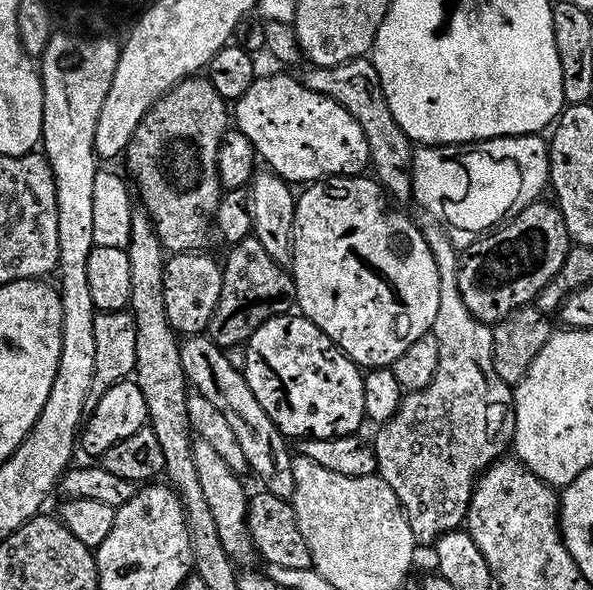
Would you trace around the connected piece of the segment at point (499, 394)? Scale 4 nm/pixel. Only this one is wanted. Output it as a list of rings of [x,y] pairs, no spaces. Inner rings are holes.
[[[416,216],[415,222],[419,230],[423,233],[423,237],[427,241],[427,245],[431,249],[431,253],[435,257],[435,265],[439,265],[439,277],[441,278],[441,292],[439,293],[439,313],[435,317],[433,322],[432,333],[439,341],[439,365],[438,371],[435,373],[434,380],[431,381],[425,389],[425,399],[421,399],[421,403],[417,403],[417,407],[405,407],[405,411],[399,411],[401,413],[401,419],[397,419],[397,423],[384,424],[383,430],[385,431],[381,435],[381,439],[385,442],[385,455],[391,462],[397,463],[397,467],[389,467],[386,471],[383,471],[384,478],[388,479],[392,483],[393,488],[396,489],[397,495],[401,498],[401,503],[405,506],[406,512],[414,513],[413,511],[441,511],[433,519],[433,524],[430,525],[429,531],[433,534],[433,537],[440,536],[444,532],[448,532],[450,529],[458,526],[457,522],[462,522],[462,512],[468,508],[469,497],[473,494],[473,488],[475,486],[475,480],[478,478],[479,471],[476,471],[477,462],[481,459],[481,450],[485,447],[485,455],[489,458],[489,461],[497,461],[502,458],[503,452],[501,452],[501,446],[504,445],[505,439],[501,434],[505,431],[505,422],[510,422],[511,419],[511,407],[513,402],[514,388],[509,387],[504,383],[503,378],[499,377],[499,372],[495,369],[495,357],[493,356],[493,331],[488,326],[481,323],[470,313],[465,305],[463,305],[463,299],[459,293],[459,283],[457,278],[461,272],[462,256],[458,253],[457,247],[453,244],[454,236],[450,234],[447,227],[437,227],[437,223],[433,223],[433,219],[423,219],[420,216]]]

